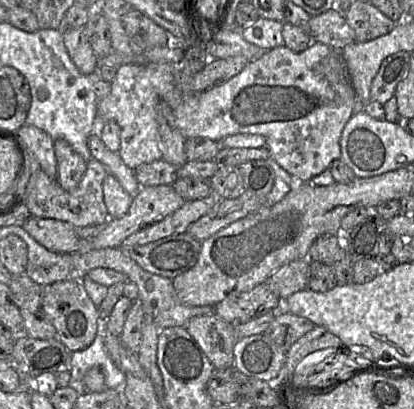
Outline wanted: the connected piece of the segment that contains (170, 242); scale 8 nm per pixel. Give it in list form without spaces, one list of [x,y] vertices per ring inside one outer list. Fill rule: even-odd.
[[[186,231],[129,248],[128,255],[147,272],[173,279],[197,263],[201,247],[202,241]]]

